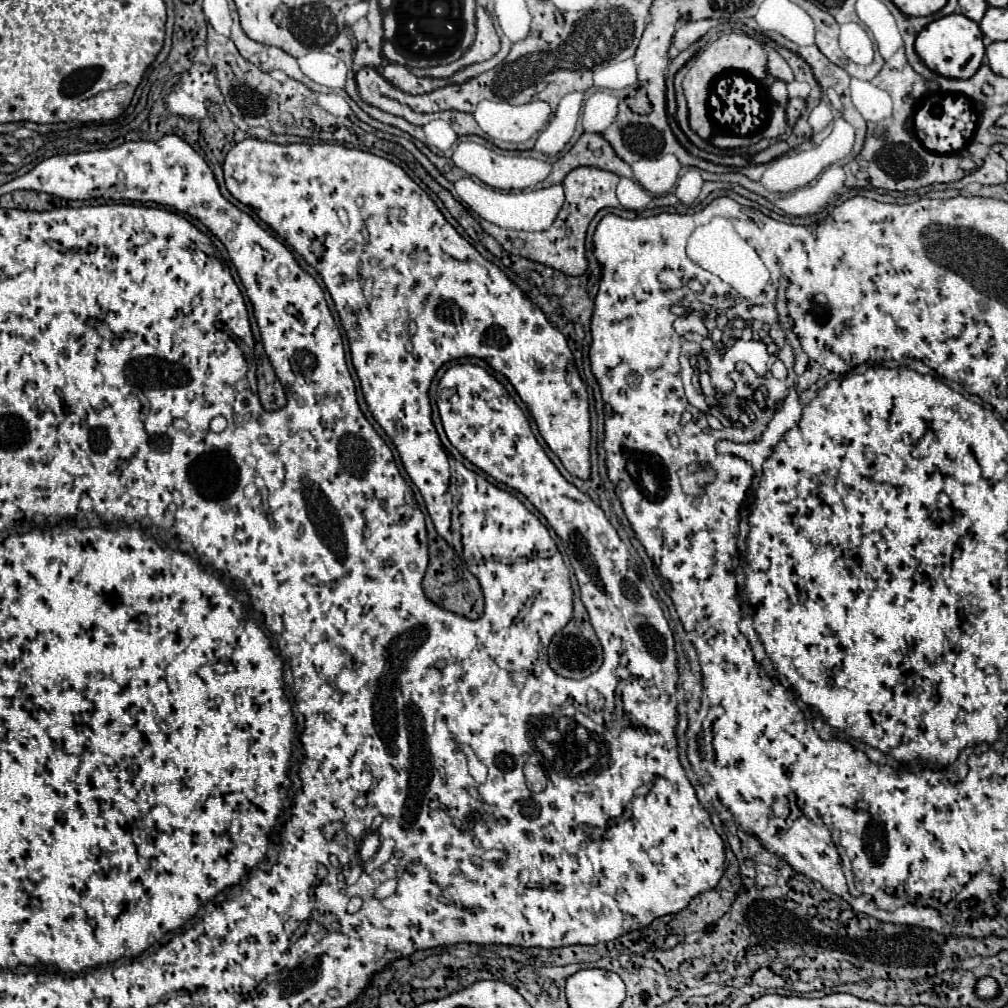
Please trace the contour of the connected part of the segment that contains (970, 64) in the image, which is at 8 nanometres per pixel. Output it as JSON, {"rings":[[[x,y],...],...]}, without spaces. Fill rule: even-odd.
{"rings":[[[952,13],[942,19],[932,21],[930,25],[926,25],[920,31],[920,35],[916,39],[916,53],[932,71],[936,71],[944,77],[952,77],[952,79],[968,79],[982,65],[982,59],[984,59],[982,37],[984,35],[976,21],[972,21],[960,13]]]}

